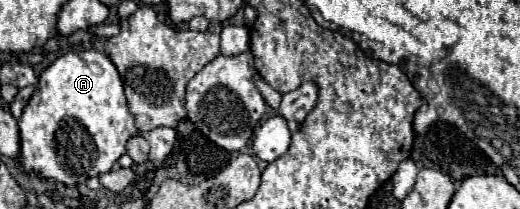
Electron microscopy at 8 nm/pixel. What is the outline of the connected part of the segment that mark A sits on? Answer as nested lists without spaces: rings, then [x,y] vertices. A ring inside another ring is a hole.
[[[86,50],[86,52],[68,52],[52,62],[40,76],[38,88],[32,94],[28,106],[20,118],[20,158],[18,162],[30,174],[40,174],[44,178],[52,178],[66,186],[74,186],[90,176],[98,176],[108,172],[114,162],[126,152],[126,142],[132,134],[138,134],[136,122],[126,104],[124,86],[120,74],[112,60],[104,52]]]

